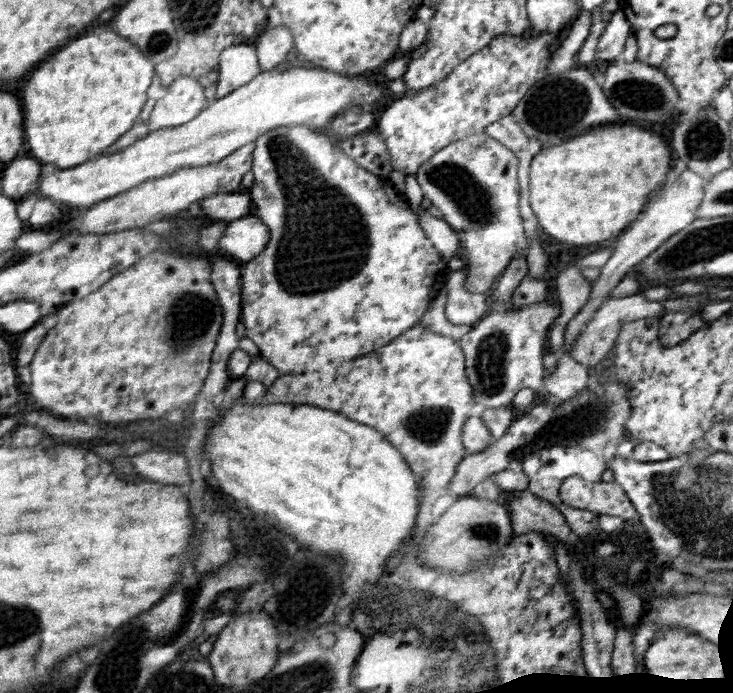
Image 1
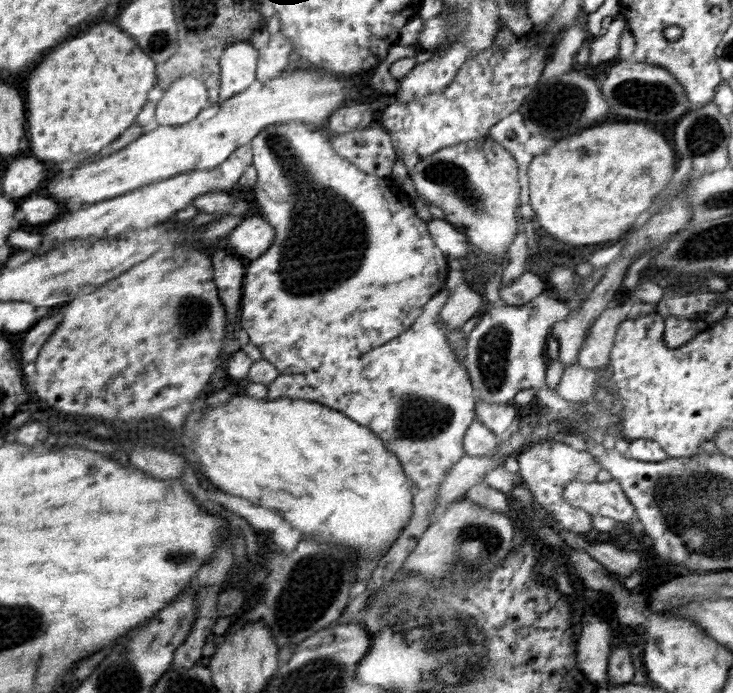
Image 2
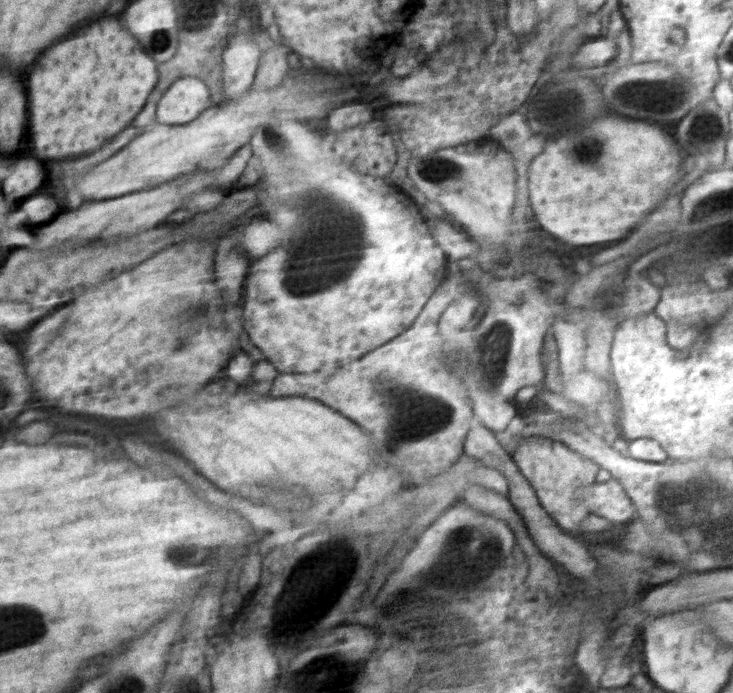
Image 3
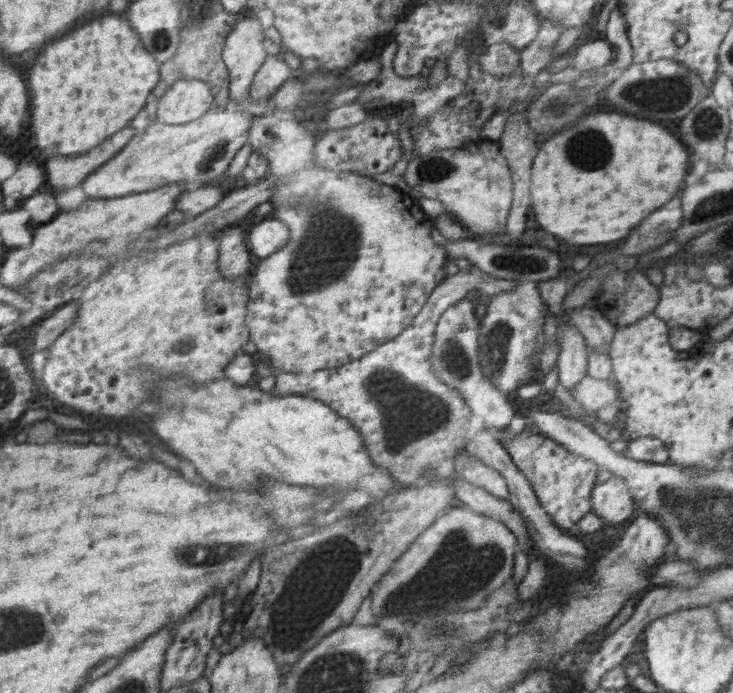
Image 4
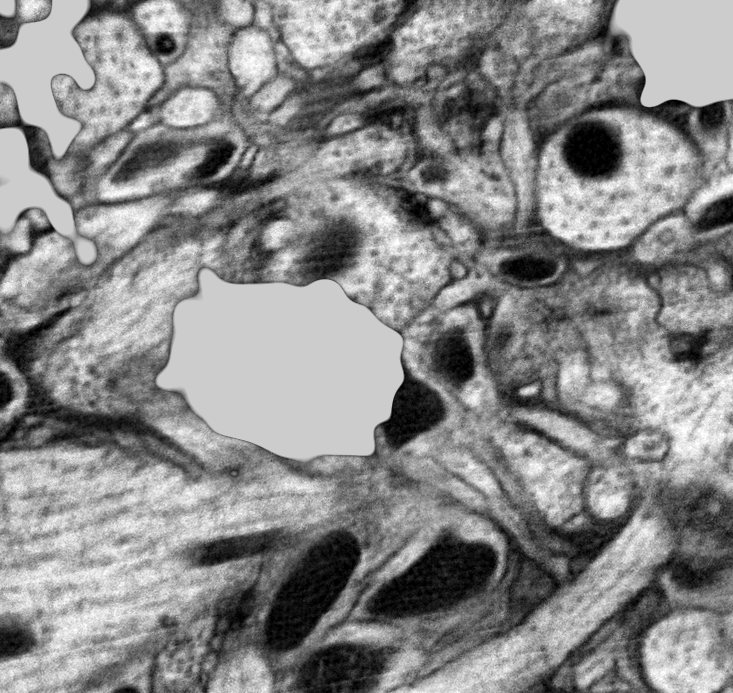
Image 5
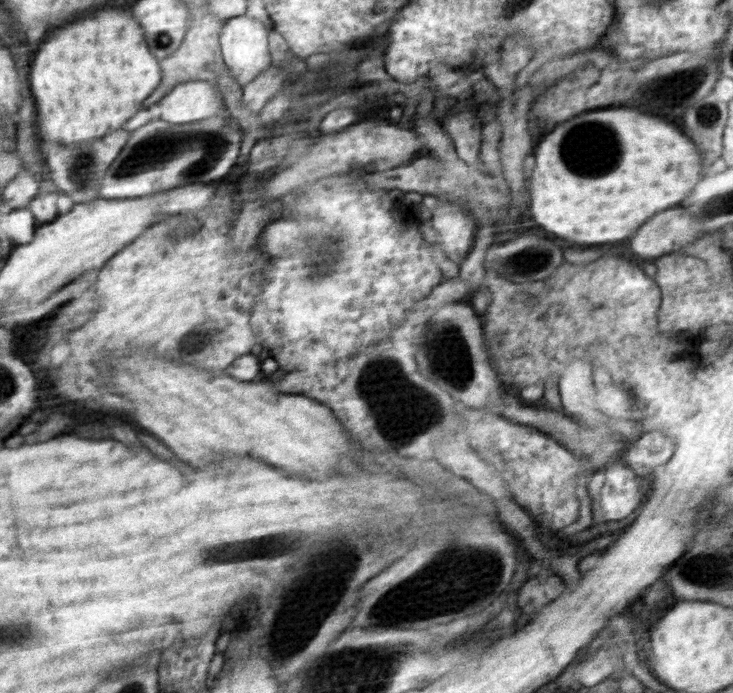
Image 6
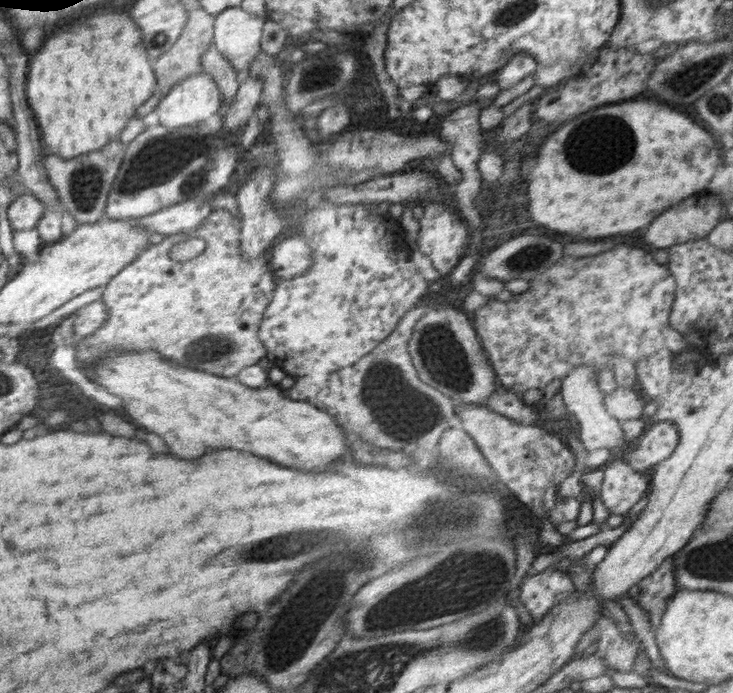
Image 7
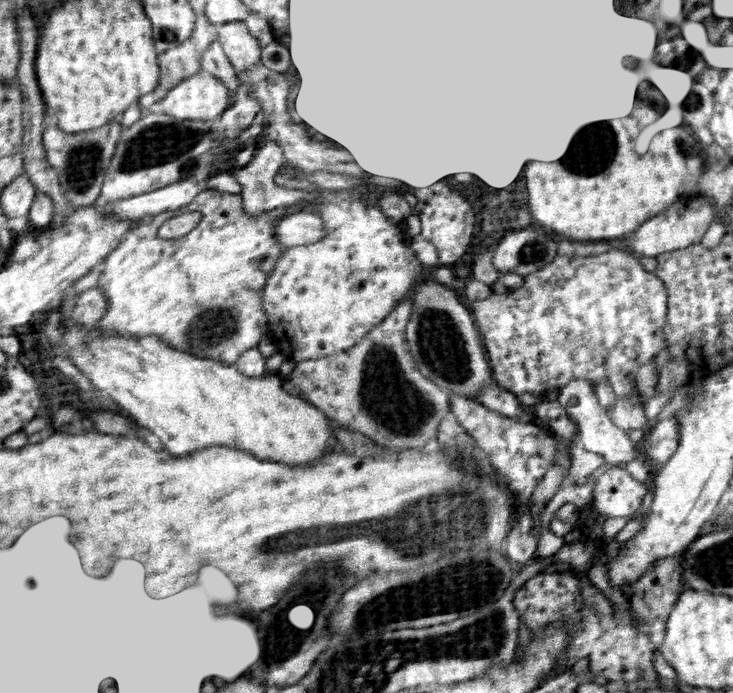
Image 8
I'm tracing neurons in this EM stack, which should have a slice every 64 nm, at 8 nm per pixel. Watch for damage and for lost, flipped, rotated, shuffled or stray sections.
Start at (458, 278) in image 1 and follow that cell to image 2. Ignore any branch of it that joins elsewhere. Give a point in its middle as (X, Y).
(464, 303)

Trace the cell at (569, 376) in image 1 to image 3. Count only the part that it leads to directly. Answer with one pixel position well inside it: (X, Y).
(586, 389)

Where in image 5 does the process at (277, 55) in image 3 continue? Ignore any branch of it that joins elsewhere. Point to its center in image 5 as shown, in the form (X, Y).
(275, 91)

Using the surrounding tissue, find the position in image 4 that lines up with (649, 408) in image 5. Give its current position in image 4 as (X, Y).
(651, 411)

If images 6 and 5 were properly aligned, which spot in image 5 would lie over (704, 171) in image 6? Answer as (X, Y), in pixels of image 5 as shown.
(707, 174)

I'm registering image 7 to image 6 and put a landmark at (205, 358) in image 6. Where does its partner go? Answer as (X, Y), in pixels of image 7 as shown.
(210, 367)

